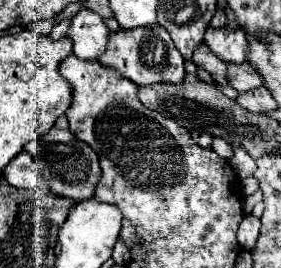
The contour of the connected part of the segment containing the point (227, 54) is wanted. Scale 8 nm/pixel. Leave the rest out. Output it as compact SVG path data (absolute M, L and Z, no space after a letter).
M208 29L204 35L210 51L216 53L226 63L246 63L248 61L248 39L242 29Z

